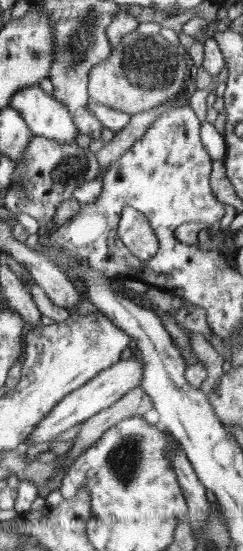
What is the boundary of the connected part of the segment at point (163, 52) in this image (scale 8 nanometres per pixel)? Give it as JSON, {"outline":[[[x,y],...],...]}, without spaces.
{"outline":[[[136,30],[126,34],[109,56],[97,63],[88,78],[88,96],[97,104],[130,114],[145,112],[172,100],[185,84],[191,60],[185,47],[174,47],[160,34],[141,36]]]}

